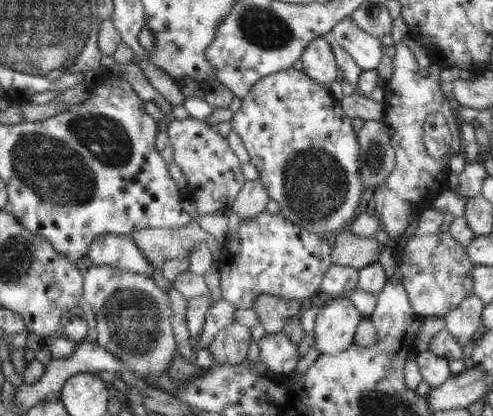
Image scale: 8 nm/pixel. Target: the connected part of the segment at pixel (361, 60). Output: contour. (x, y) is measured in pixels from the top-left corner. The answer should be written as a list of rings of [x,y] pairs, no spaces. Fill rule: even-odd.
[[[350,16],[338,22],[330,33],[334,36],[335,42],[353,57],[363,71],[379,66],[385,52],[381,48],[381,39],[359,28]]]

